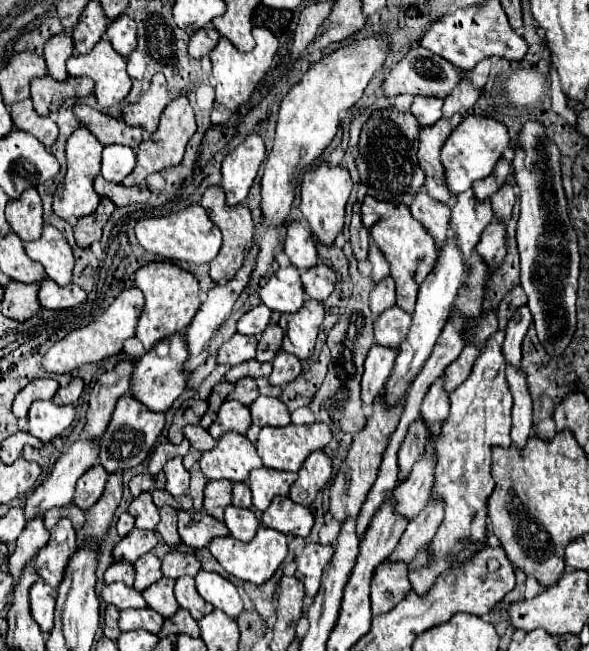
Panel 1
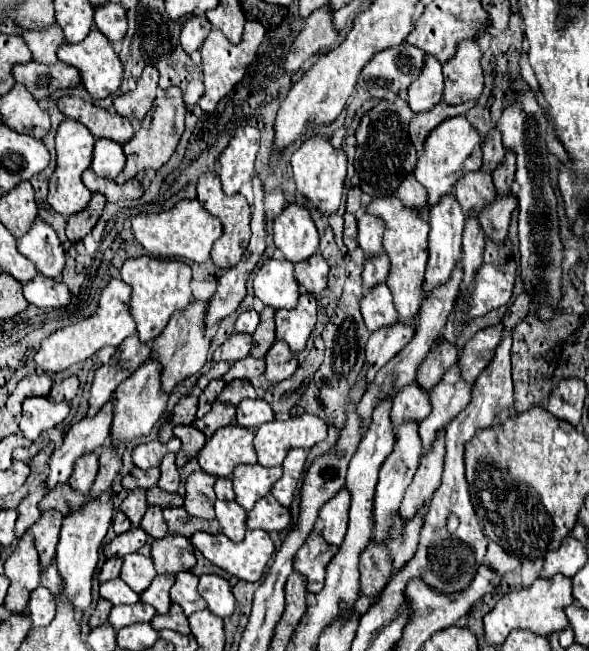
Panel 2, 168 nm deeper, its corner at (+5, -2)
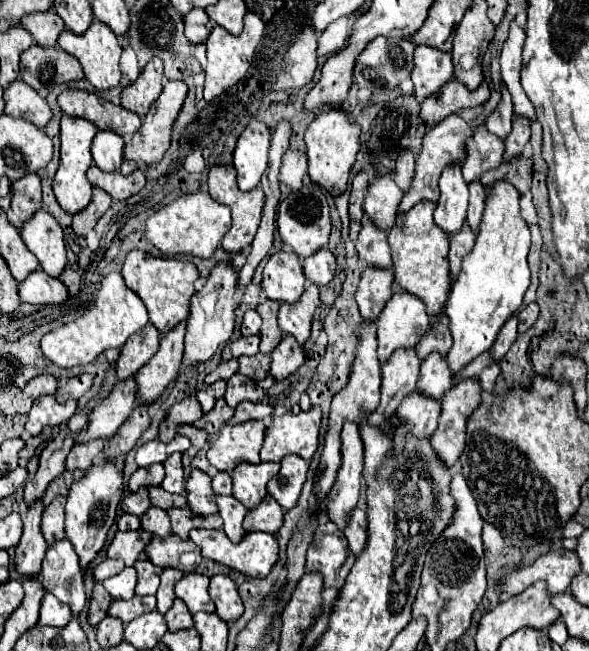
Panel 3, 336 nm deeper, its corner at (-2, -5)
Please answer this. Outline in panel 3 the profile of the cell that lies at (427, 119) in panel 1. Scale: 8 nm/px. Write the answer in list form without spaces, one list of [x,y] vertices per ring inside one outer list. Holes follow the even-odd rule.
[[[417,46],[415,48],[415,68],[413,68],[411,78],[415,82],[417,102],[423,102],[425,98],[437,94],[441,86],[453,78],[451,54],[433,50],[431,46]]]

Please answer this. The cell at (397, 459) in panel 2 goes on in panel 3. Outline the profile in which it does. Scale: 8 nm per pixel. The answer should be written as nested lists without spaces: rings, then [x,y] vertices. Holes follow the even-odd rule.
[[[417,390],[411,392],[399,406],[399,426],[395,436],[393,456],[397,458],[403,452],[403,446],[409,438],[431,438],[441,414],[441,404]]]

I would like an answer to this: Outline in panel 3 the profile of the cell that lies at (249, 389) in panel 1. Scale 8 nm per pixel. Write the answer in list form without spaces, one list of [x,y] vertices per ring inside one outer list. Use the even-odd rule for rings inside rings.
[[[235,374],[235,376],[231,376],[231,378],[227,380],[225,402],[227,402],[231,408],[237,408],[237,404],[243,402],[243,400],[261,402],[263,396],[265,396],[263,388],[261,388],[255,380],[251,380],[251,378],[243,376],[243,374]]]

